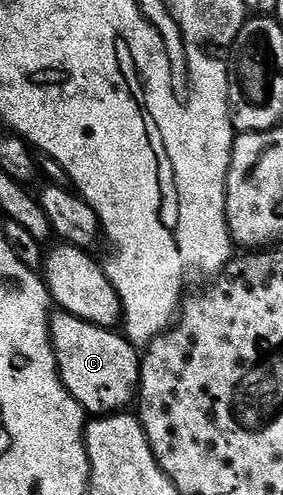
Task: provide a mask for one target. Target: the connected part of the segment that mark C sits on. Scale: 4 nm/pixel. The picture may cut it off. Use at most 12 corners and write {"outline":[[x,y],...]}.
{"outline":[[51,314],[63,385],[91,415],[122,413],[141,353],[122,332]]}

